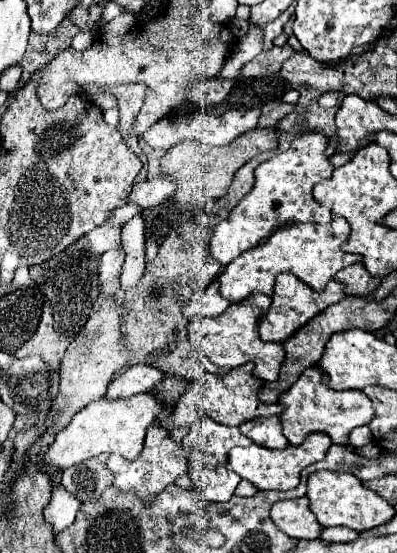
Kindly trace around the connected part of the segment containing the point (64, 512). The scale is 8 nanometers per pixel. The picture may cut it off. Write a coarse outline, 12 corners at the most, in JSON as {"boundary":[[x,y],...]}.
{"boundary":[[53,486],[43,516],[59,534],[75,520],[81,502]]}

